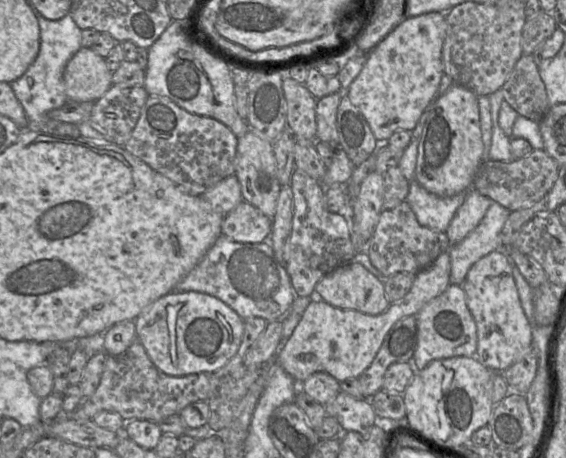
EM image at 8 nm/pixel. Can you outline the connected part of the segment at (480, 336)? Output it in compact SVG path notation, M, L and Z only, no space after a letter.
M493 251L468 271L462 288L477 327L475 357L492 372L502 372L532 349L532 328L521 306L509 258Z

